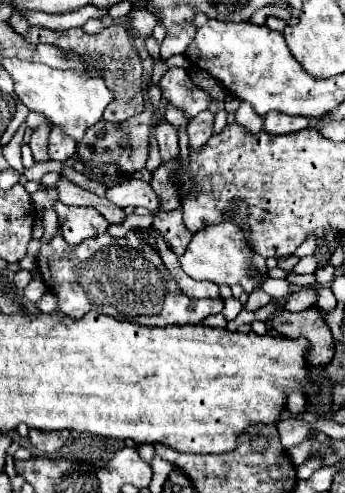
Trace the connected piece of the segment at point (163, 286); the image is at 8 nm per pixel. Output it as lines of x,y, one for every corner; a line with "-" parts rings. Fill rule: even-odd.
58,229
48,243
42,243
36,259
44,283
58,299
58,311
72,319
80,319
90,309
96,309
98,313
138,325
164,327
202,323
208,315
222,313
224,309
222,297
194,301
194,297
180,293
180,287
172,281
172,273
168,273
158,251
148,249
148,245
136,237
136,229
128,231
124,237
104,233
80,245
68,245

